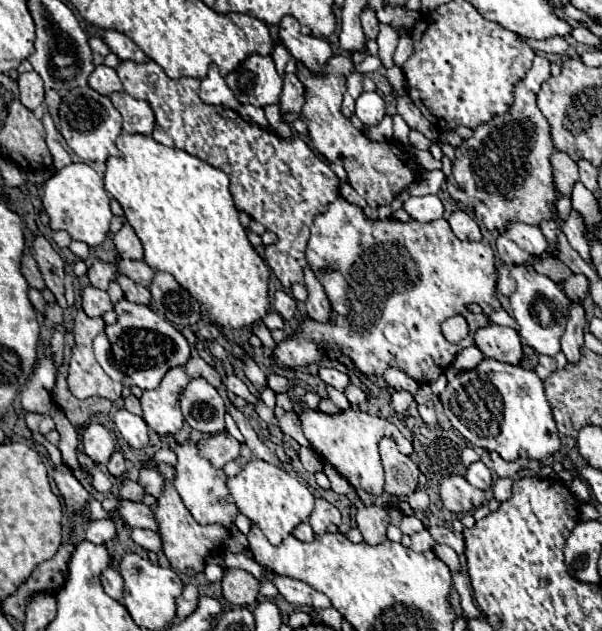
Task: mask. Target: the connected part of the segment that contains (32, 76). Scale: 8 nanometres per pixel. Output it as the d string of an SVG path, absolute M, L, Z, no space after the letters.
M35 71L29 73L21 73L19 79L19 99L27 109L37 109L43 103L45 91L43 91L43 81L39 79L39 75Z

